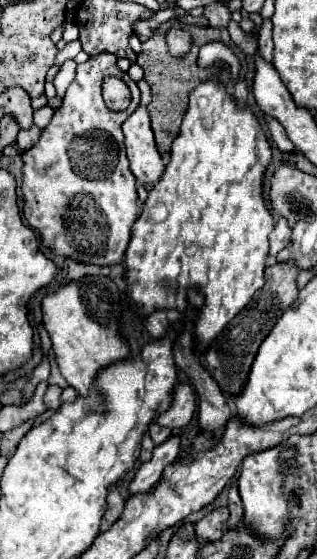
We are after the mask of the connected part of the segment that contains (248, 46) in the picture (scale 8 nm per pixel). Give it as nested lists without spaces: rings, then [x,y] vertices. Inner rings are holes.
[[[234,21],[228,23],[228,33],[230,33],[234,45],[238,45],[246,55],[254,55],[258,51],[258,37],[252,33],[244,33]]]

